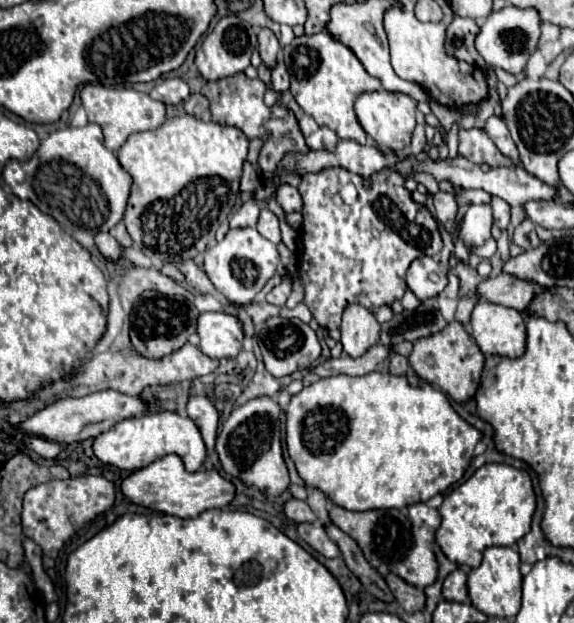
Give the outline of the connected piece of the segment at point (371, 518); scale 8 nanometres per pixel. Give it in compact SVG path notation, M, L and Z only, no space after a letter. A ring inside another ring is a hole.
M331 505L329 517L341 531L349 533L359 543L365 559L377 571L383 571L385 565L399 561L405 555L405 551L411 547L411 527L409 527L405 511L401 511L401 509L373 509L373 511L355 513L355 511L347 511L339 505Z

